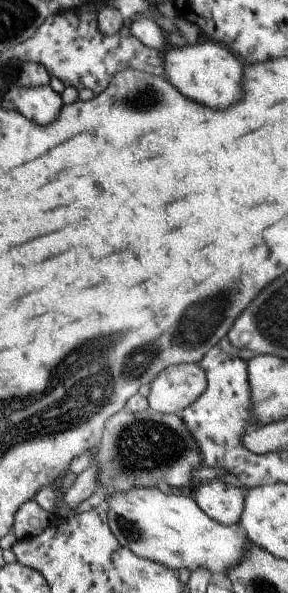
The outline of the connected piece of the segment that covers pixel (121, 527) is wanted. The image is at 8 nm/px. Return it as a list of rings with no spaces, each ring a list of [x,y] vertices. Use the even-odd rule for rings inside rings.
[[[129,488],[113,492],[104,499],[107,525],[120,546],[138,558],[151,560],[169,568],[175,574],[185,568],[192,572],[205,568],[212,574],[227,574],[229,568],[239,564],[247,548],[246,535],[238,531],[237,524],[221,526],[195,505],[191,498],[181,494],[163,494],[155,488]]]

